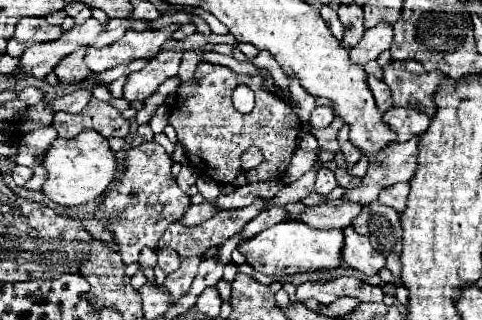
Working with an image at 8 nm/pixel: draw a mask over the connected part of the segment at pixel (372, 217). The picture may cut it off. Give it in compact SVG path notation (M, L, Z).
M378 200L362 206L360 214L352 220L352 228L358 234L368 234L372 246L376 246L384 258L386 258L386 268L394 274L396 286L400 286L400 254L398 254L398 240L402 238L402 228L400 228L400 214Z

